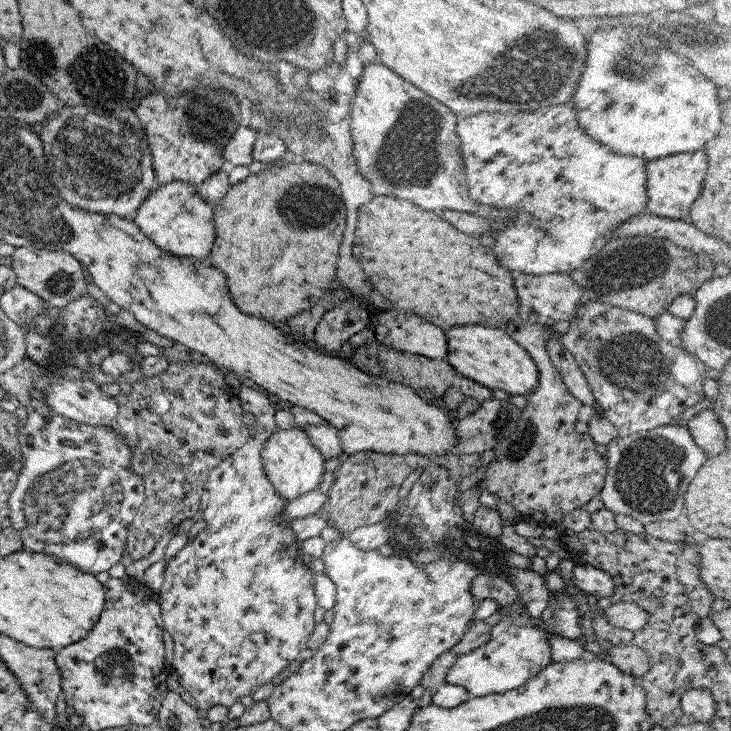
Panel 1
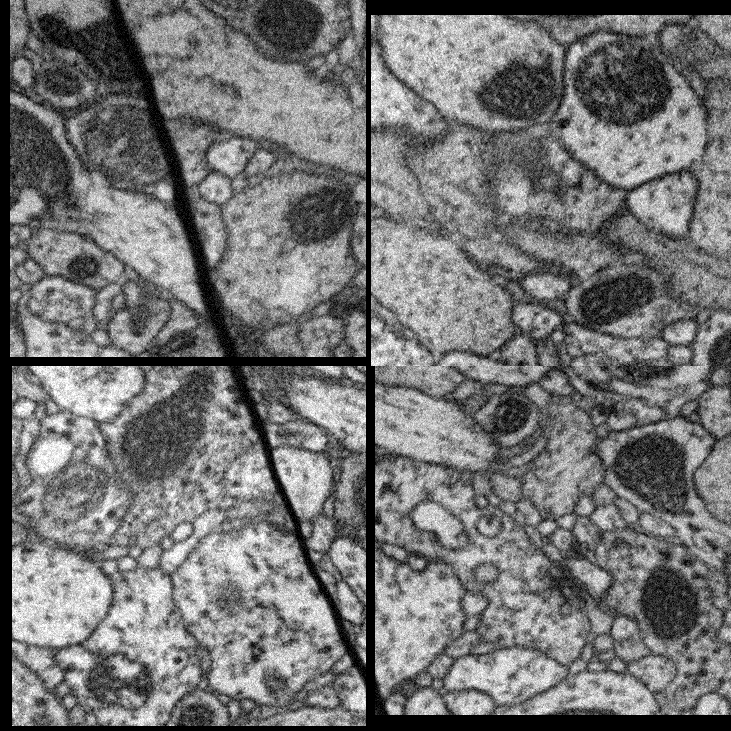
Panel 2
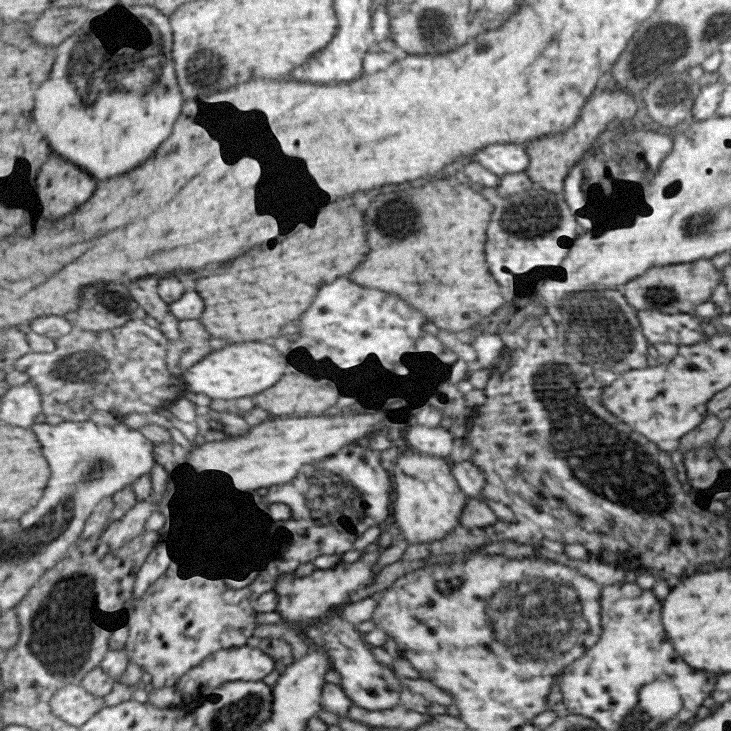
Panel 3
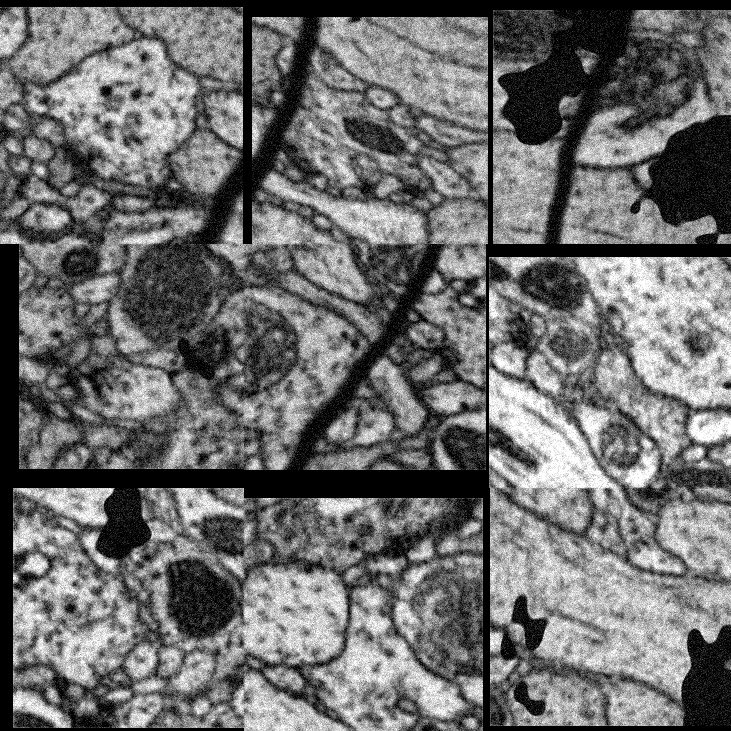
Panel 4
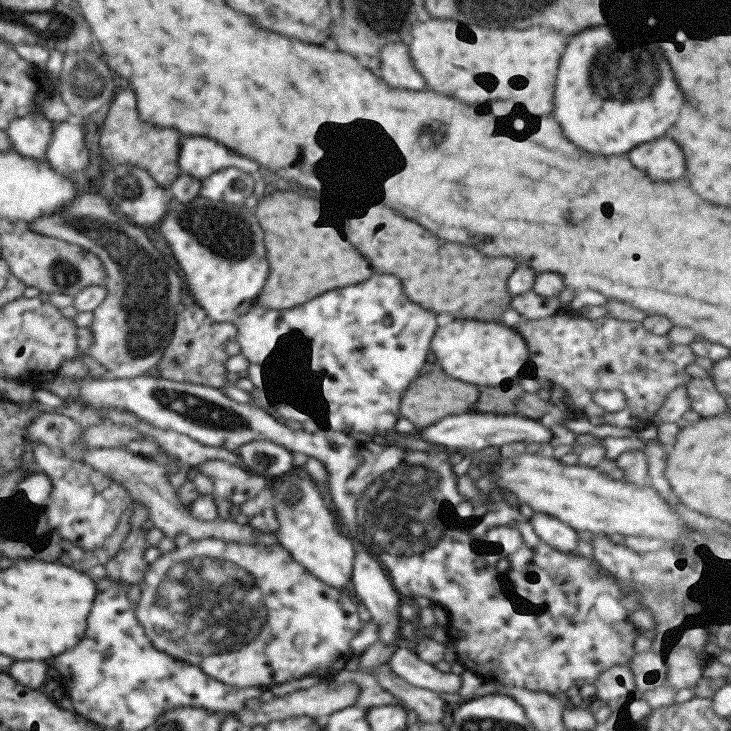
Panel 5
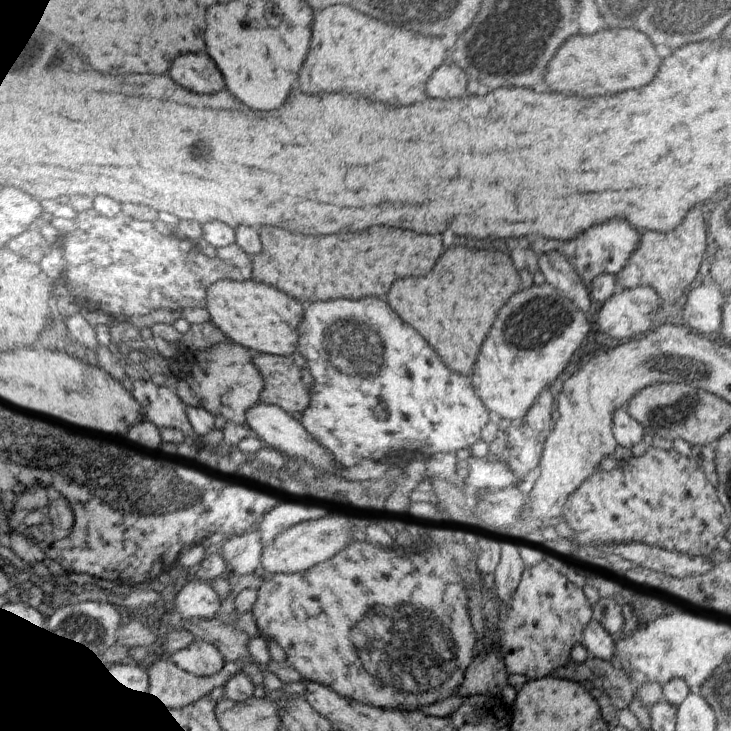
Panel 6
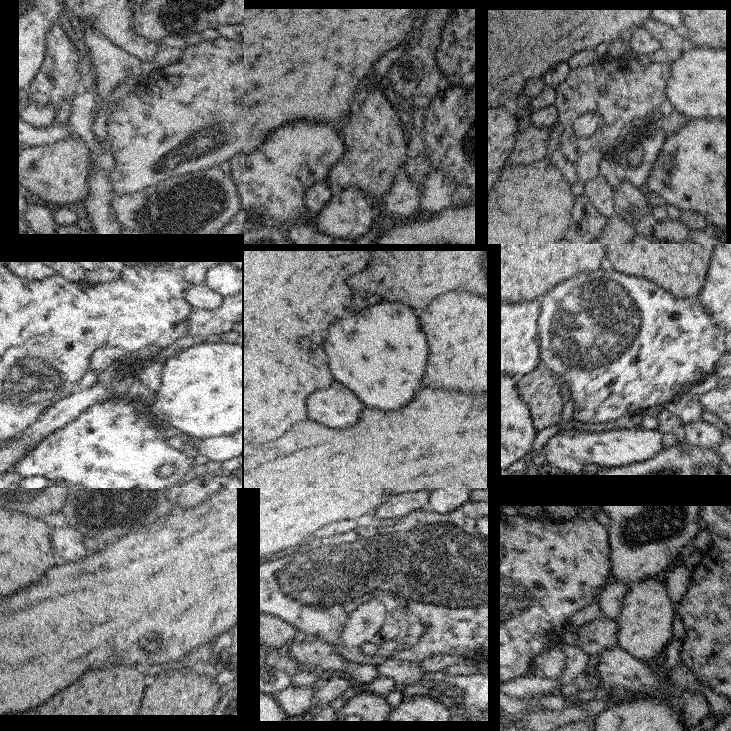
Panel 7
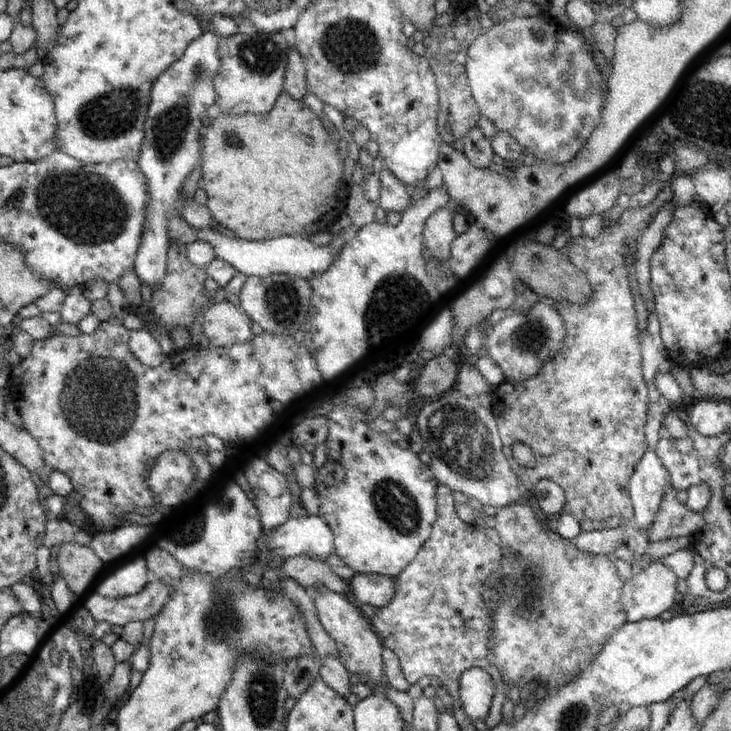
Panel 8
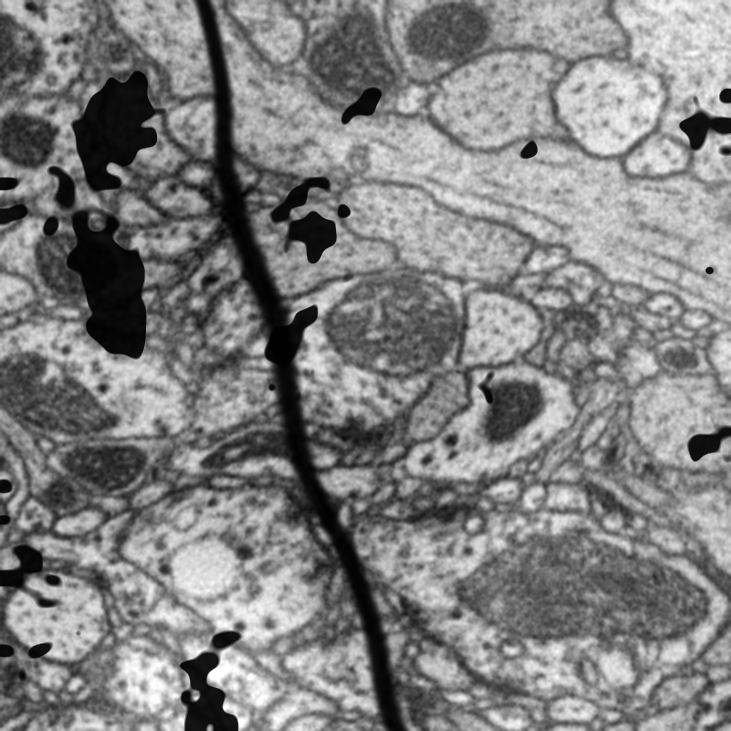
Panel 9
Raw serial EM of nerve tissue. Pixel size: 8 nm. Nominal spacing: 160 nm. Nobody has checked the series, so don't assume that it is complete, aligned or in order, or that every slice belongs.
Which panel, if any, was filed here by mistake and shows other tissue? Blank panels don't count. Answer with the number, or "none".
8

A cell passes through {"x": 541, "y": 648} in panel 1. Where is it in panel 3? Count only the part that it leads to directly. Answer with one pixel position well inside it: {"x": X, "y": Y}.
{"x": 198, "y": 683}

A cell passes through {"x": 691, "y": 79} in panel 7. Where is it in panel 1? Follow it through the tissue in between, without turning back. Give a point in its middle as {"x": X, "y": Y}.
{"x": 488, "y": 356}

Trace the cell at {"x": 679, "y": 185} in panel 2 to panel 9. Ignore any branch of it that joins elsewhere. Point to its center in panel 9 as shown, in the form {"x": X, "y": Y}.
{"x": 656, "y": 156}

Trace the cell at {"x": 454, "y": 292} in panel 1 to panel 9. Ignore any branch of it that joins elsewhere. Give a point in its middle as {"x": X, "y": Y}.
{"x": 433, "y": 238}

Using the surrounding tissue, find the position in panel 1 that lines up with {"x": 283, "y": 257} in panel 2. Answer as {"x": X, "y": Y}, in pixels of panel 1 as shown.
{"x": 281, "y": 252}

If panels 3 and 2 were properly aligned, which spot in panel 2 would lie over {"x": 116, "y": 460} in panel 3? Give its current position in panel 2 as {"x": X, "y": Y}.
{"x": 624, "y": 460}

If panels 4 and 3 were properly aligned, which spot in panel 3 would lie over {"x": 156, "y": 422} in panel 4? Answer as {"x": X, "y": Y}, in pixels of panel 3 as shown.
{"x": 611, "y": 445}

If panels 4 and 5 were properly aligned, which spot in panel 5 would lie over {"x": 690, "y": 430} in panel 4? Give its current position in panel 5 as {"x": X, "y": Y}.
{"x": 194, "y": 159}

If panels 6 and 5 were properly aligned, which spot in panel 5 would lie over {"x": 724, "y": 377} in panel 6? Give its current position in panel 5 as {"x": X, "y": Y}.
{"x": 32, "y": 214}

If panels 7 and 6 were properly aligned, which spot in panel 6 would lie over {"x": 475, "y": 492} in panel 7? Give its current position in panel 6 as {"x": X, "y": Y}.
{"x": 181, "y": 440}

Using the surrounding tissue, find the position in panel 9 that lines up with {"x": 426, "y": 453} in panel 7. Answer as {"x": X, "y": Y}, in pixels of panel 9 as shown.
{"x": 554, "y": 193}

